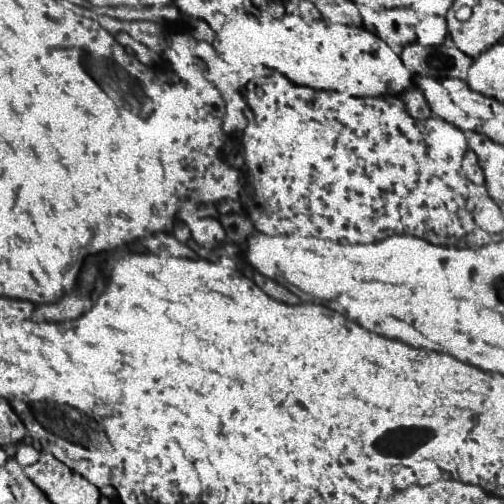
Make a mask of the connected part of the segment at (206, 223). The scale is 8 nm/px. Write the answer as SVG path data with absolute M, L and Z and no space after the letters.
M199 217L199 219L191 219L189 229L193 233L193 237L201 243L201 245L217 245L225 239L225 229L221 225L221 221L217 217Z

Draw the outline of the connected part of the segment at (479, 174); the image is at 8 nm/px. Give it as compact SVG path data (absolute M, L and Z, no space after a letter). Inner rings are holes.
M467 151L465 159L463 159L463 171L467 175L467 179L475 185L485 185L485 175L483 175L483 169L479 167L479 159L473 151Z

